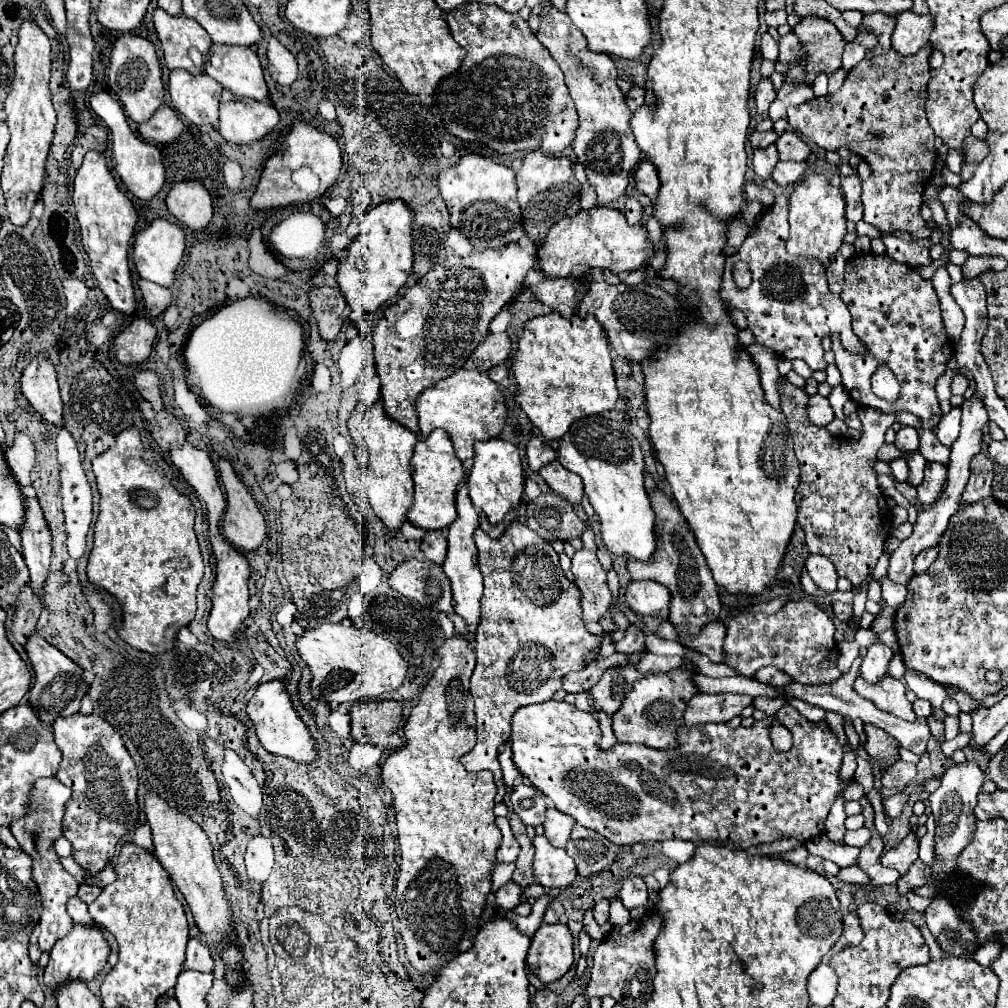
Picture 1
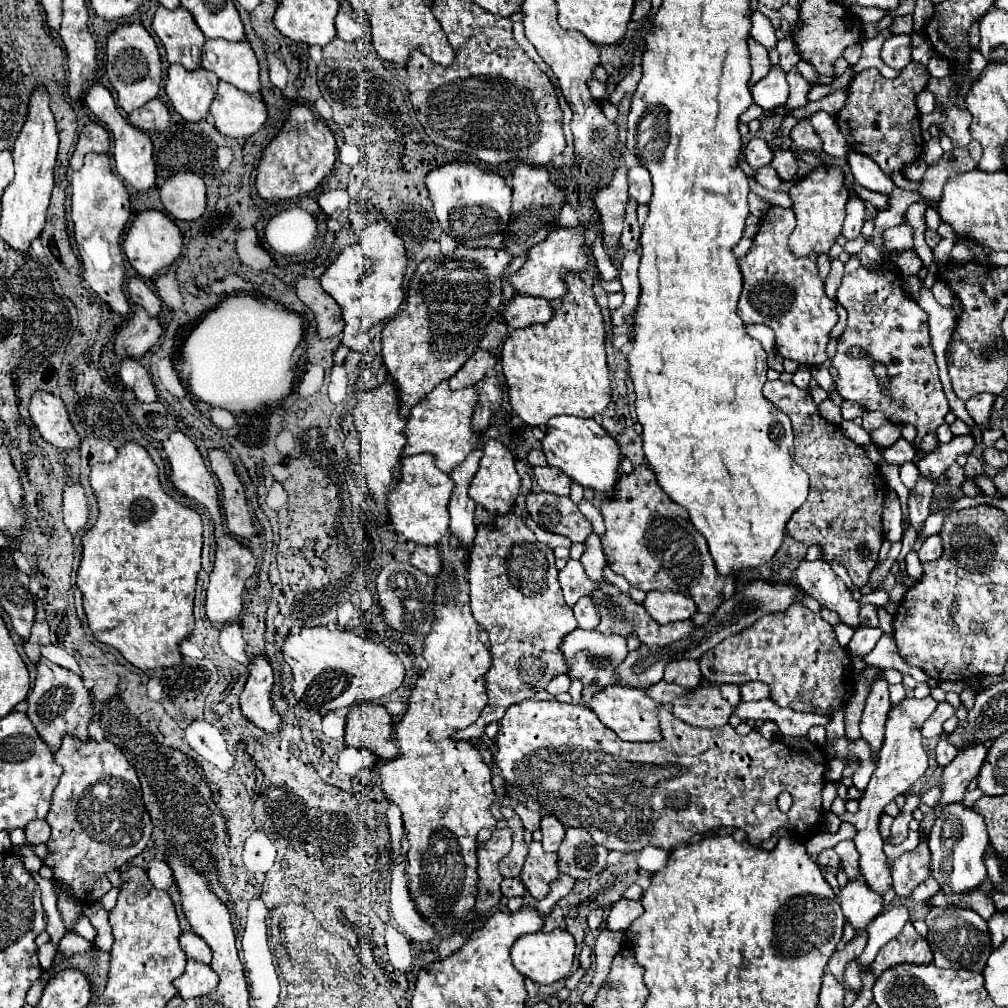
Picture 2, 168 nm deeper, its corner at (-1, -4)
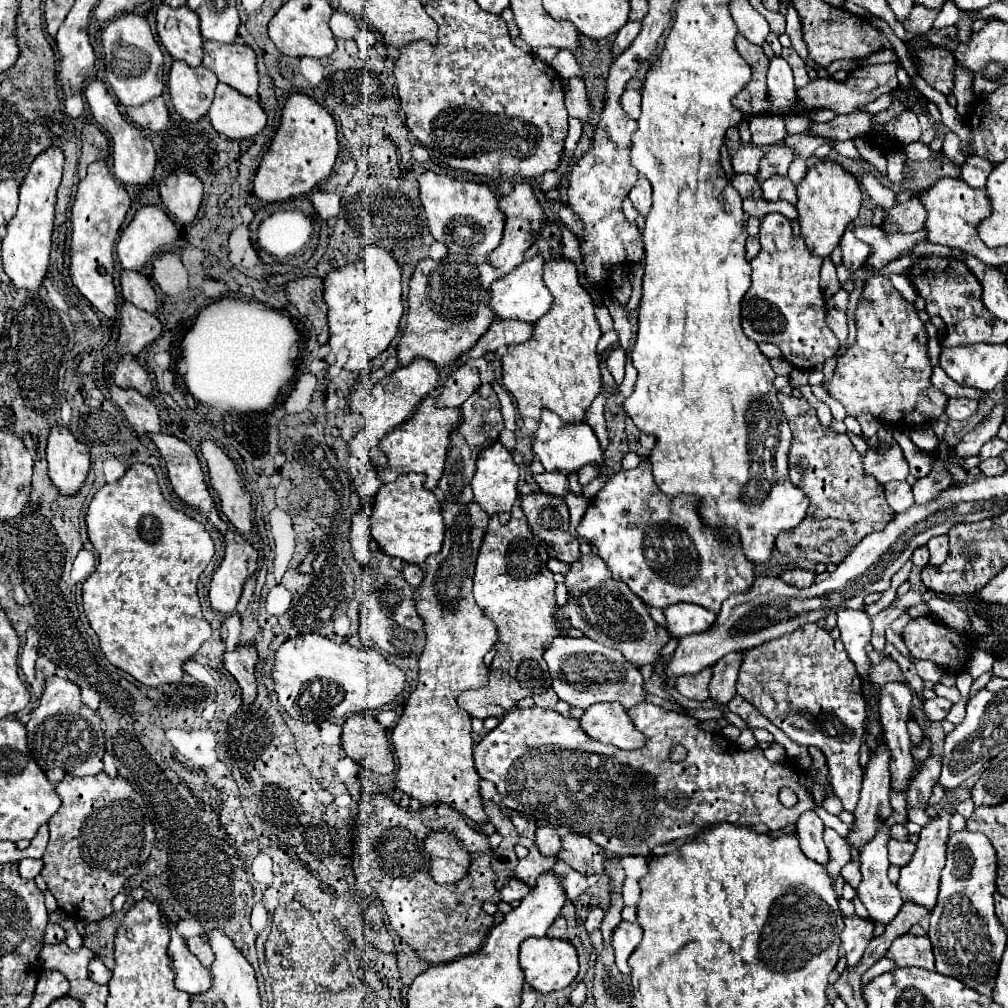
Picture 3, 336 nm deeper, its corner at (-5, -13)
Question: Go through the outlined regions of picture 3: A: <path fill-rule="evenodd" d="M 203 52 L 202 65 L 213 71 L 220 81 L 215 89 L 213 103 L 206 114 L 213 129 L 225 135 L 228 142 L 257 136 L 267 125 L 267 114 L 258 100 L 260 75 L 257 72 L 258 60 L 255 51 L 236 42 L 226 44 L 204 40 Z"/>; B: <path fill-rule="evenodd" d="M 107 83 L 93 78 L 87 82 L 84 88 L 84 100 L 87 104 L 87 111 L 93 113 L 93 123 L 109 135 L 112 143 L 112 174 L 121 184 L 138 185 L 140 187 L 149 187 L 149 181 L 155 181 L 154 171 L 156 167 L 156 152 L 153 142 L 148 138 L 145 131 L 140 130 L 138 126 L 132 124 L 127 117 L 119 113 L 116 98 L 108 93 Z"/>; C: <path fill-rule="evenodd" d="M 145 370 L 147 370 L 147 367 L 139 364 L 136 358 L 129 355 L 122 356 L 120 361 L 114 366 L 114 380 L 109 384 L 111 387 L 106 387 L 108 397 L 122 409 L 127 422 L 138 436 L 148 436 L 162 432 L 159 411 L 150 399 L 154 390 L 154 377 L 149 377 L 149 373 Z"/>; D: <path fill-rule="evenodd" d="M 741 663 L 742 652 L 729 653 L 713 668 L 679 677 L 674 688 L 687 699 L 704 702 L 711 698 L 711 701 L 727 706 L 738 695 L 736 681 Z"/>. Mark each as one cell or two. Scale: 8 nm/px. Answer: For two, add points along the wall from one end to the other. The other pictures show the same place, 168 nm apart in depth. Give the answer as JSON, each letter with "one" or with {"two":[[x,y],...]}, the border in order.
{"A":{"two":[[220,82],[246,96],[257,98]]},"B":"one","C":{"two":[[112,383],[122,388],[135,389],[143,396],[149,398]]},"D":{"two":[[712,668],[711,678],[707,685],[709,697]]}}

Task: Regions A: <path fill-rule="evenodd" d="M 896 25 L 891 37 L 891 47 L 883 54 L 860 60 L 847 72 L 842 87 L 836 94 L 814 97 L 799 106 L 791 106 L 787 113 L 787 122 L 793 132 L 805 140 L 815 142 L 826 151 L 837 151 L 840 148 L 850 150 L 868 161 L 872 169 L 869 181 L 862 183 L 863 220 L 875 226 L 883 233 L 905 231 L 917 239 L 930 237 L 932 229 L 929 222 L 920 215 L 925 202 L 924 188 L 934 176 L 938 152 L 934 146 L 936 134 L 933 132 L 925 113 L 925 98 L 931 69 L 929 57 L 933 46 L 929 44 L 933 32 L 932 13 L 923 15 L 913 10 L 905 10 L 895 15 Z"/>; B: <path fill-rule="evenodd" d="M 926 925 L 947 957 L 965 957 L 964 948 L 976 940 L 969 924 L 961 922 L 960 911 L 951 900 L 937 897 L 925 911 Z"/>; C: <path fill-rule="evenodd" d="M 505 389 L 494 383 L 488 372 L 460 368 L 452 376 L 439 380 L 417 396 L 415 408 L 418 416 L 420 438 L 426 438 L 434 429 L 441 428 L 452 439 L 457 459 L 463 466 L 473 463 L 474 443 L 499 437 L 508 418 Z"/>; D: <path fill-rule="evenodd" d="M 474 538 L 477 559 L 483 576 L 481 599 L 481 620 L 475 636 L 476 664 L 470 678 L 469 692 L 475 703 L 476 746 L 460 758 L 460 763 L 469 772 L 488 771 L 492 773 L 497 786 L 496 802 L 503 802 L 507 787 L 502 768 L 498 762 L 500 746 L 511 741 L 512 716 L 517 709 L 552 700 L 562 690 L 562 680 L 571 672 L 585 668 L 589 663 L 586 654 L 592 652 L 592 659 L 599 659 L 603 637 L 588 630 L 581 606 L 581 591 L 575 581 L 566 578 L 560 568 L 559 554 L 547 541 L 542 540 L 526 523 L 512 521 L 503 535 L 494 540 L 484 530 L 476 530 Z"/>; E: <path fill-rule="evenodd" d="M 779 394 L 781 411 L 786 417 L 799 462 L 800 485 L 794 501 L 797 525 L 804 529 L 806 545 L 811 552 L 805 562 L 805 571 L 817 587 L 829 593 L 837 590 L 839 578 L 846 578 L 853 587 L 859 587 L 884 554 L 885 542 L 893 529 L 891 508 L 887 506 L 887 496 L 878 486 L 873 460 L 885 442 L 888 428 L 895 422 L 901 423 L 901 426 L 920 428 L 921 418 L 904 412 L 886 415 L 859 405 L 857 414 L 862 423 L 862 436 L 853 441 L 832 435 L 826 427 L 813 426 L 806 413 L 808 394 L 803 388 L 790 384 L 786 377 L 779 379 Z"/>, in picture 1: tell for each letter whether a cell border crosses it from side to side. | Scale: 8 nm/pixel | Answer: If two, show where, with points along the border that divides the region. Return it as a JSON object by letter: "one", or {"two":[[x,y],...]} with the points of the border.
{"A":{"two":[[928,43],[911,54],[901,54],[891,47]]},"B":"one","C":"one","D":"one","E":{"two":[[811,553],[825,555],[831,561],[838,578]]}}

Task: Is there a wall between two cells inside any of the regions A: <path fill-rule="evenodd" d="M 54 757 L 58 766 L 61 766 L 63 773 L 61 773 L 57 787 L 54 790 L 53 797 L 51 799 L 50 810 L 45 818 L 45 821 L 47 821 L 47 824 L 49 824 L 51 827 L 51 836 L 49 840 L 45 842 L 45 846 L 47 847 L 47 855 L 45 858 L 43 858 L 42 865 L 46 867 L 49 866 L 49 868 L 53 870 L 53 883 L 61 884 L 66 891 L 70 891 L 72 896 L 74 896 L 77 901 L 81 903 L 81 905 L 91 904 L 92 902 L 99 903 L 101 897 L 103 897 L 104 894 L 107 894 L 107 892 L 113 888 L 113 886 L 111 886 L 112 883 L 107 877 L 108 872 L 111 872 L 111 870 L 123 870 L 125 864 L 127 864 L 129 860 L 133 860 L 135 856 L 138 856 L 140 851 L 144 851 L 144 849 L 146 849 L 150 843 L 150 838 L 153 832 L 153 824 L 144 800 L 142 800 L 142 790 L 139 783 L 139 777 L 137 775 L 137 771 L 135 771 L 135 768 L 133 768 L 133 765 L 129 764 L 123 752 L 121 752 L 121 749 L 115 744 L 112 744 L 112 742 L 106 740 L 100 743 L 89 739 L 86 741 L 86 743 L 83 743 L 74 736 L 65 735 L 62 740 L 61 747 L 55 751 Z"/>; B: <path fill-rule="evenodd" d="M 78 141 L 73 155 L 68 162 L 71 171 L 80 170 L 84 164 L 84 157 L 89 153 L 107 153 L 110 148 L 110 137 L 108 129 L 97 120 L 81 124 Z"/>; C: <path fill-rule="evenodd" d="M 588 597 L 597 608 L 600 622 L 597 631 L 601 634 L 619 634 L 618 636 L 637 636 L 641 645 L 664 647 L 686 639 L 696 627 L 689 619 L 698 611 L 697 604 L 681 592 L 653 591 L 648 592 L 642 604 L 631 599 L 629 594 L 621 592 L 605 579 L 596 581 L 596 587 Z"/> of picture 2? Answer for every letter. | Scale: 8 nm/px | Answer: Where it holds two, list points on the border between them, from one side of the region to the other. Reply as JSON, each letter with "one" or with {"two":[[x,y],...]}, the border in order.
{"A":"one","B":"one","C":{"two":[[642,603],[644,609],[661,624],[684,619],[688,620]]}}

